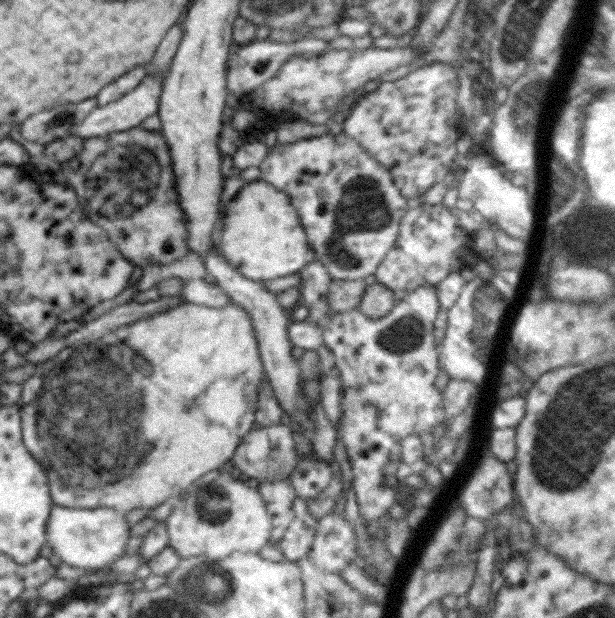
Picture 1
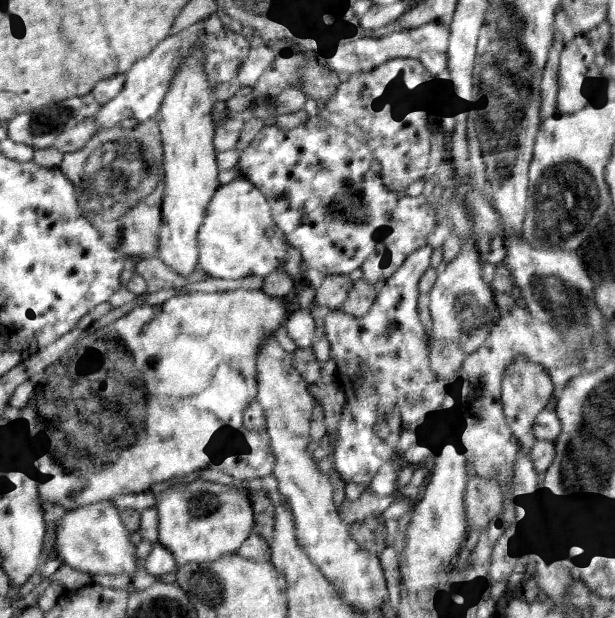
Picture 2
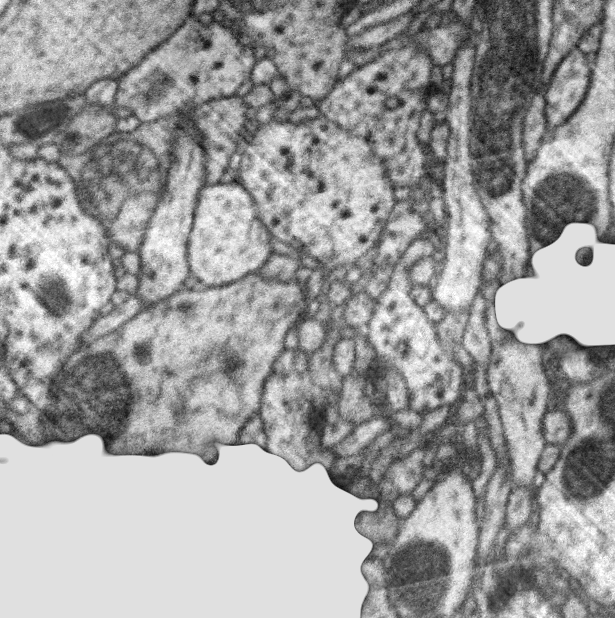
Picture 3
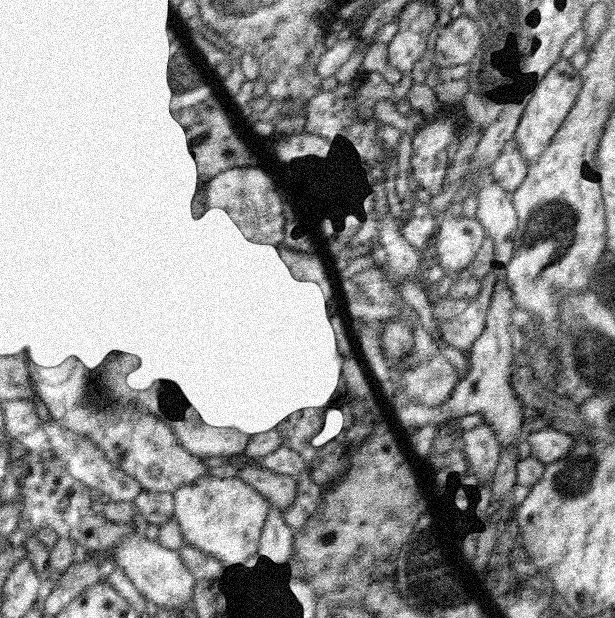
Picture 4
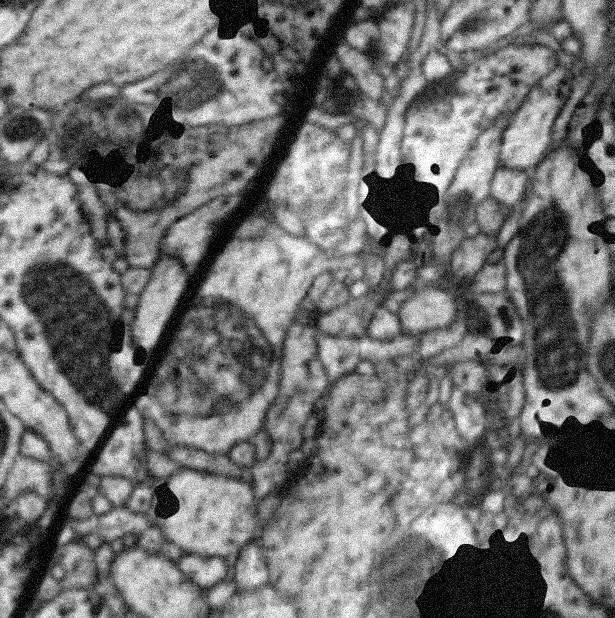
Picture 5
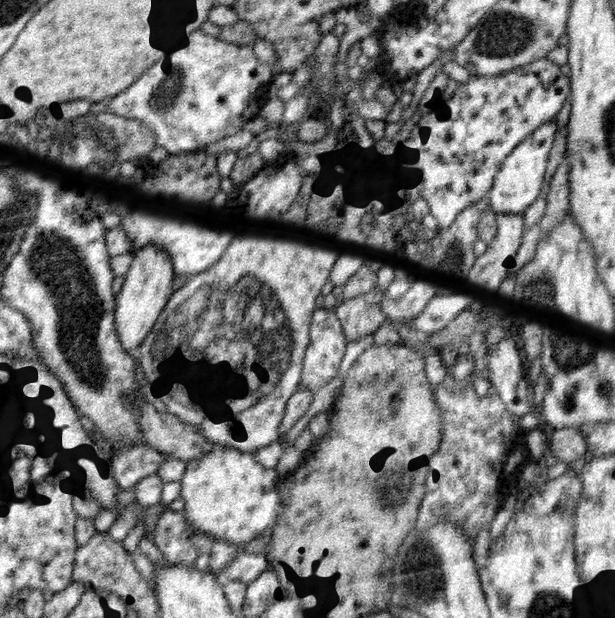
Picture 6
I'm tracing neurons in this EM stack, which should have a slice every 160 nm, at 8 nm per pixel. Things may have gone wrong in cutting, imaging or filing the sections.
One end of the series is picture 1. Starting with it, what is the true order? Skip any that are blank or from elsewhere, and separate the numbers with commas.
1, 2, 3, 4, 5, 6

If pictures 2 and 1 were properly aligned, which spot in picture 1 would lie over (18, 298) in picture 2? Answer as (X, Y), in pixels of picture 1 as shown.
(24, 300)

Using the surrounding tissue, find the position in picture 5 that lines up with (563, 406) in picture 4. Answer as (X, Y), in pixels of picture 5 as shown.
(575, 395)

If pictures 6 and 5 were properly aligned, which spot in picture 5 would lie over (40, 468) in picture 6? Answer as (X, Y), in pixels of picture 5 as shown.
(53, 485)

